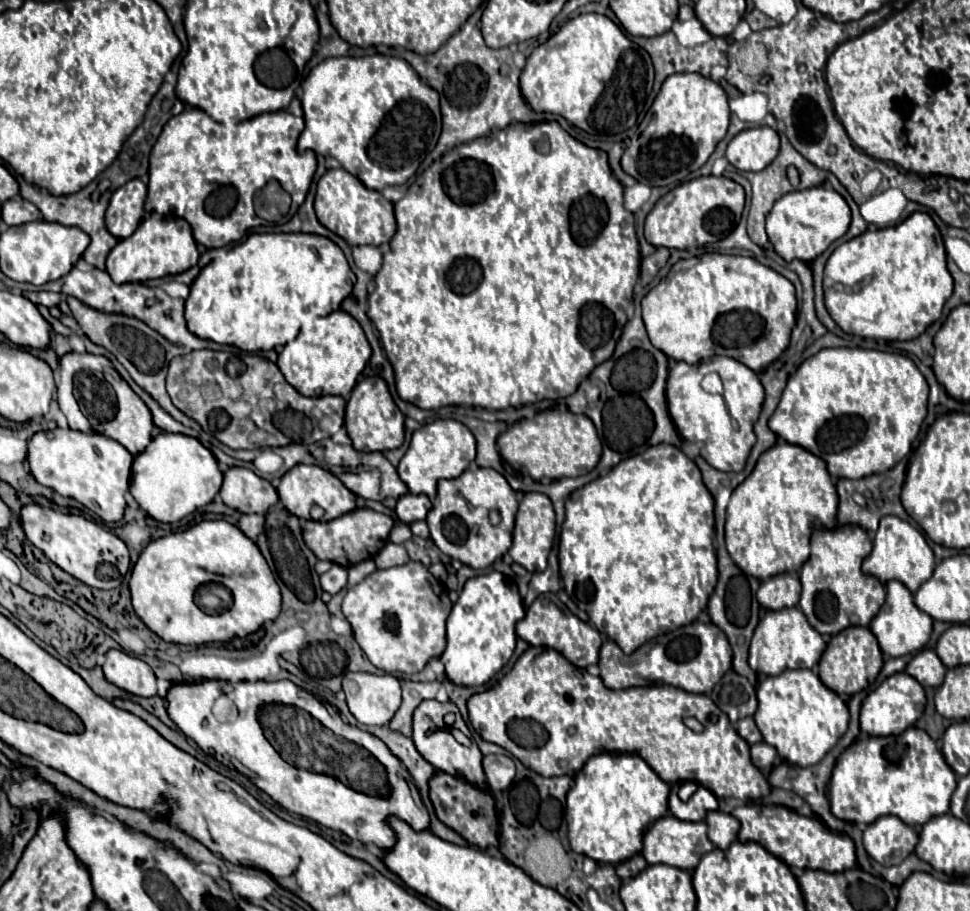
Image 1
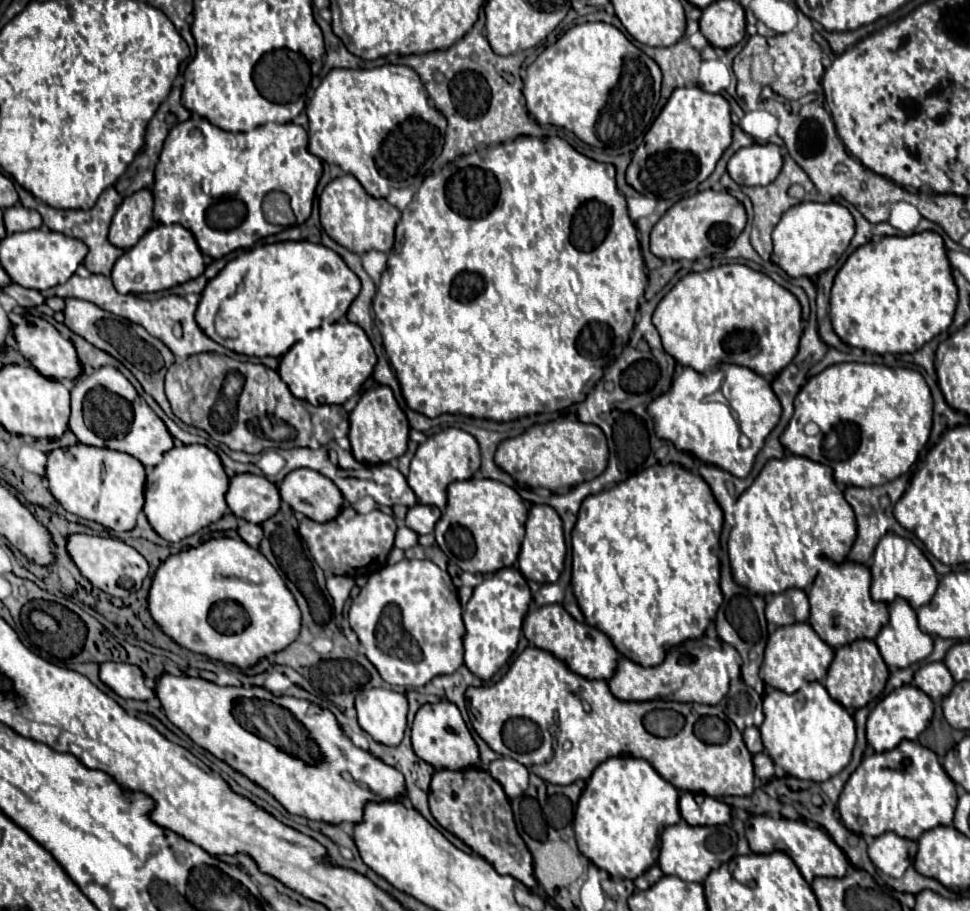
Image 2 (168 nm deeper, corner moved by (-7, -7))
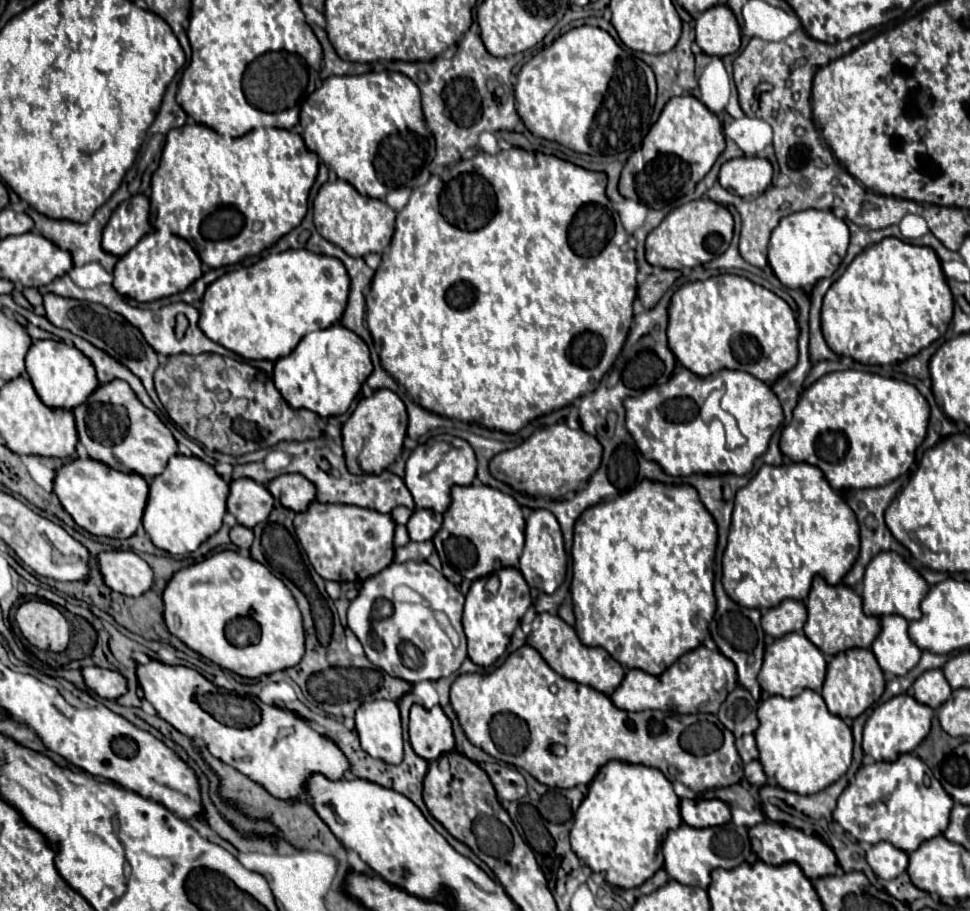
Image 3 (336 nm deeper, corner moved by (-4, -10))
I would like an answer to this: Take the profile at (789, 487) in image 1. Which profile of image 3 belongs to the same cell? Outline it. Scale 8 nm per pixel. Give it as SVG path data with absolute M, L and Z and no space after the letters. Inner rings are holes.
M803 462L789 464L789 466L769 466L769 464L765 464L749 480L749 484L739 488L737 494L735 494L735 508L733 508L733 520L731 520L731 530L729 530L729 542L727 542L727 548L725 548L725 554L723 554L723 588L733 602L737 602L739 606L745 606L745 608L759 608L759 610L773 608L773 606L779 606L787 598L803 602L809 594L813 576L821 576L829 586L837 586L845 578L845 574L851 570L857 556L859 556L859 524L857 524L857 518L855 518L855 512L851 512L847 502L839 494L833 492L833 488L823 478L823 472L819 472L819 468L815 468L811 464L803 464Z

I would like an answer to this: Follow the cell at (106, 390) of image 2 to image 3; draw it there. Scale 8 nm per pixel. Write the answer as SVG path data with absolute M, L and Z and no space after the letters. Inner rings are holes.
M123 380L101 384L85 404L73 410L73 414L79 442L87 448L93 460L103 462L113 470L155 478L165 470L169 458L177 454L177 440L173 438L171 430L159 420L155 412L137 400L131 386Z

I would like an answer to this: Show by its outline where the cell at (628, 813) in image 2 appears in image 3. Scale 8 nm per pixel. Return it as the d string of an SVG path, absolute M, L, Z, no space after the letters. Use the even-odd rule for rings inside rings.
M619 760L607 762L581 802L571 830L573 852L611 886L637 888L663 868L661 844L671 828L683 822L673 784L657 770Z

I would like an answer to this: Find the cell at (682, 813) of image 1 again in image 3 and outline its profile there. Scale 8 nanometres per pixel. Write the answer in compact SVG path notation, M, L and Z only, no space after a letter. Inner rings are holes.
M693 798L681 800L681 816L683 822L693 828L707 828L707 826L721 826L731 820L729 806L717 798Z

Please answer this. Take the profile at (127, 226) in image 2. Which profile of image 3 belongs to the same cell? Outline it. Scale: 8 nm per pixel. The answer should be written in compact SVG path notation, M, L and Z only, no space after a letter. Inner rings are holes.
M143 194L131 196L113 212L103 230L103 250L113 256L127 254L147 232L149 226L149 198Z

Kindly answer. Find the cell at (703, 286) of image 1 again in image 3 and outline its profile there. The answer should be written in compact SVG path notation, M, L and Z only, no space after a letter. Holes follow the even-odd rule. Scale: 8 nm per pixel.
M735 274L681 286L671 298L667 336L675 358L699 376L723 368L743 370L771 386L797 364L799 326L789 304L767 288Z

